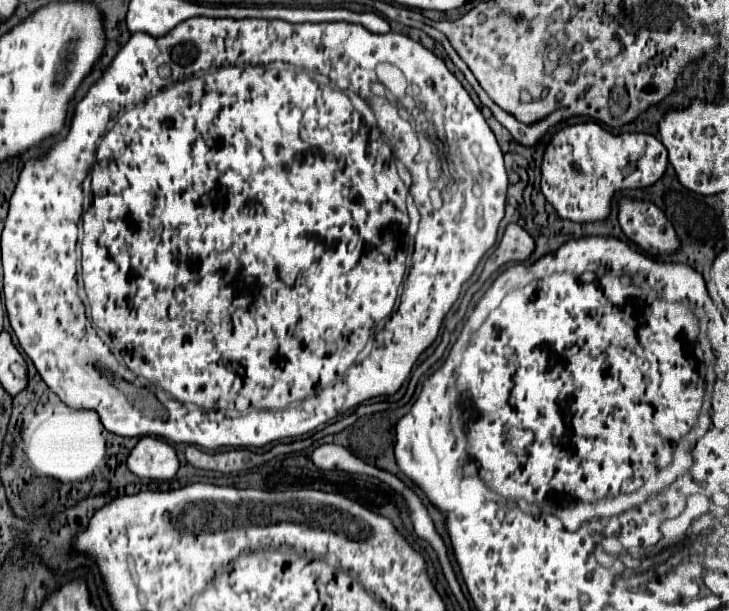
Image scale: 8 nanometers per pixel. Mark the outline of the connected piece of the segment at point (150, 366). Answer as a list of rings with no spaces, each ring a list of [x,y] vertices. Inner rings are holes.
[[[195,18],[195,20],[185,20],[185,22],[183,22],[183,24],[179,24],[179,28],[175,28],[175,30],[171,30],[171,32],[169,32],[169,34],[167,34],[167,36],[163,36],[163,38],[153,38],[153,36],[147,36],[147,34],[145,34],[145,32],[137,32],[137,34],[133,34],[133,36],[131,36],[131,38],[129,38],[129,42],[127,42],[127,44],[125,44],[125,46],[123,46],[123,48],[121,48],[121,52],[119,52],[119,54],[117,54],[117,56],[115,56],[115,60],[113,60],[113,62],[111,62],[111,66],[109,66],[109,70],[107,70],[107,72],[105,72],[105,74],[103,74],[103,78],[101,78],[101,80],[99,80],[99,82],[97,82],[97,84],[93,84],[93,86],[91,86],[91,90],[89,90],[89,92],[87,92],[87,94],[85,94],[85,98],[83,98],[83,100],[81,100],[81,102],[79,102],[79,104],[77,104],[77,108],[75,108],[75,116],[73,116],[73,120],[71,120],[71,130],[69,130],[69,136],[67,136],[67,138],[63,138],[63,140],[59,140],[59,142],[57,142],[57,144],[55,144],[55,146],[53,146],[53,148],[51,148],[51,152],[49,152],[49,154],[47,154],[47,156],[45,156],[45,158],[43,158],[43,160],[29,160],[29,162],[27,162],[27,164],[25,164],[25,168],[23,168],[23,172],[21,172],[21,176],[19,176],[19,182],[17,182],[17,188],[15,188],[15,192],[13,192],[13,196],[11,196],[11,198],[10,198],[10,200],[9,200],[9,214],[7,214],[7,218],[5,218],[5,228],[3,228],[3,236],[1,236],[1,260],[3,260],[3,294],[5,294],[5,306],[6,306],[6,313],[7,313],[7,316],[9,316],[9,322],[10,322],[10,325],[11,325],[11,328],[13,328],[13,332],[15,332],[15,334],[17,334],[17,338],[19,338],[19,344],[21,344],[21,348],[23,348],[23,350],[25,350],[25,354],[27,354],[27,356],[29,356],[29,358],[31,358],[31,360],[33,360],[33,364],[35,364],[35,368],[37,368],[37,372],[39,372],[39,374],[41,374],[41,378],[43,378],[43,382],[45,382],[45,384],[47,384],[47,386],[49,386],[49,388],[51,388],[51,390],[53,390],[53,392],[55,392],[55,394],[57,394],[57,396],[59,396],[59,398],[61,398],[61,402],[65,402],[65,404],[67,404],[67,406],[71,406],[71,408],[93,408],[93,410],[97,410],[97,414],[99,414],[99,418],[101,418],[101,422],[103,422],[103,426],[105,426],[105,428],[107,428],[107,430],[109,430],[109,432],[113,432],[113,434],[119,434],[119,436],[129,436],[129,438],[131,438],[131,436],[137,436],[137,438],[141,438],[141,436],[157,436],[157,438],[163,438],[163,440],[167,440],[167,442],[185,442],[185,444],[195,444],[195,446],[201,446],[201,448],[207,448],[207,450],[219,450],[219,448],[261,448],[261,446],[265,446],[265,444],[269,444],[269,442],[275,442],[275,440],[277,440],[277,442],[279,442],[279,440],[283,440],[283,438],[295,438],[295,436],[301,436],[301,434],[305,434],[305,432],[311,432],[311,430],[315,430],[315,428],[317,428],[317,426],[321,426],[321,424],[325,424],[325,422],[329,422],[329,420],[333,420],[333,418],[337,418],[337,416],[341,416],[341,414],[345,414],[345,412],[347,412],[347,410],[353,410],[353,408],[357,408],[357,406],[359,406],[359,404],[361,404],[361,402],[365,402],[365,400],[369,400],[369,398],[375,398],[375,396],[383,396],[383,394],[395,394],[395,392],[397,392],[397,390],[399,390],[399,388],[401,388],[401,384],[403,384],[403,382],[405,382],[405,378],[407,378],[407,376],[409,376],[409,372],[411,372],[411,368],[413,368],[413,364],[415,364],[415,360],[417,360],[417,358],[419,358],[419,354],[421,354],[421,352],[423,352],[423,350],[425,350],[425,348],[427,348],[427,346],[429,346],[429,344],[431,344],[431,342],[433,342],[433,340],[435,340],[435,338],[437,338],[437,332],[439,332],[439,328],[441,328],[441,322],[443,322],[443,318],[445,318],[445,316],[447,316],[447,312],[449,312],[449,310],[451,310],[451,304],[453,304],[453,302],[455,302],[455,298],[457,298],[457,296],[459,296],[459,286],[461,286],[461,284],[463,284],[463,282],[465,282],[465,280],[467,280],[467,278],[469,278],[469,276],[472,276],[472,275],[473,275],[473,273],[474,273],[474,271],[475,271],[475,269],[476,269],[476,267],[477,267],[477,265],[478,265],[478,263],[479,263],[479,258],[481,258],[481,256],[483,256],[483,254],[485,254],[485,252],[487,252],[487,250],[489,250],[489,248],[491,248],[491,246],[493,246],[493,244],[495,244],[495,238],[497,238],[497,228],[499,228],[499,222],[501,222],[501,218],[503,218],[503,214],[505,214],[505,204],[506,204],[506,196],[507,196],[507,189],[508,189],[508,184],[509,184],[509,179],[508,179],[508,175],[507,175],[507,171],[506,171],[506,168],[505,168],[505,166],[503,166],[503,154],[501,154],[501,148],[499,148],[499,144],[497,144],[497,140],[495,140],[495,134],[493,134],[493,132],[491,132],[491,128],[489,128],[489,126],[487,126],[487,122],[485,122],[485,118],[483,118],[483,114],[481,114],[481,112],[479,112],[479,108],[477,108],[477,106],[475,106],[475,102],[473,102],[473,100],[471,100],[471,96],[469,96],[469,92],[467,92],[467,90],[465,90],[465,88],[463,88],[463,86],[461,86],[461,82],[459,82],[459,80],[457,80],[457,78],[455,78],[455,76],[453,76],[453,74],[451,74],[451,72],[449,72],[449,68],[447,68],[447,66],[445,66],[445,62],[443,62],[443,60],[441,60],[441,58],[437,58],[437,56],[435,56],[435,54],[433,54],[433,52],[429,52],[429,50],[427,50],[427,48],[423,48],[423,46],[421,46],[421,44],[419,44],[419,42],[415,42],[415,40],[411,40],[411,38],[409,38],[409,36],[403,36],[403,34],[397,34],[397,32],[387,32],[387,34],[373,34],[373,32],[369,32],[369,30],[365,30],[365,28],[363,28],[363,26],[359,26],[359,24],[349,24],[349,22],[321,22],[321,24],[311,24],[311,22],[305,22],[305,24],[291,24],[291,22],[285,22],[285,20],[265,20],[265,18],[241,18],[241,19],[240,19],[240,20],[237,20],[237,19],[233,19],[233,18]],[[163,68],[167,68],[167,70],[169,70],[169,72],[167,72],[167,74],[161,74],[161,70],[163,70]],[[376,69],[383,69],[383,74],[388,74],[388,80],[389,80],[389,79],[390,79],[390,78],[391,78],[391,81],[392,81],[392,84],[391,84],[391,86],[389,86],[389,88],[387,88],[387,87],[386,87],[386,86],[384,86],[384,84],[382,84],[382,83],[381,83],[381,82],[380,82],[380,81],[379,81],[379,80],[378,80],[378,78],[377,78],[377,74],[376,74]],[[113,118],[115,118],[115,126],[113,126],[113,128],[111,128],[111,130],[109,130],[109,132],[107,132],[107,134],[105,134],[105,132],[106,132],[106,130],[107,130],[107,124],[109,124],[109,122],[111,122],[111,120],[113,120]],[[432,120],[439,120],[439,128],[445,128],[445,136],[446,136],[446,144],[447,144],[447,145],[448,145],[448,146],[449,146],[449,157],[450,157],[450,159],[451,159],[451,160],[453,160],[453,166],[455,166],[455,170],[457,170],[457,174],[461,174],[461,178],[463,178],[463,181],[461,181],[461,184],[458,184],[458,190],[457,190],[457,194],[455,194],[455,196],[453,196],[453,198],[451,198],[451,202],[449,202],[449,204],[444,204],[444,203],[443,203],[443,202],[442,202],[442,203],[441,203],[441,201],[440,201],[440,200],[434,200],[434,197],[437,197],[437,196],[436,196],[436,195],[435,195],[435,187],[436,187],[436,185],[437,185],[437,180],[438,180],[438,179],[439,179],[439,178],[440,178],[440,177],[441,177],[441,173],[442,173],[442,170],[441,170],[441,167],[440,167],[440,163],[439,163],[439,160],[438,160],[438,158],[437,158],[437,156],[436,156],[436,154],[435,154],[435,148],[434,148],[434,145],[433,145],[433,143],[432,143],[432,142],[431,142],[431,140],[430,140],[430,138],[429,138],[429,137],[428,137],[428,135],[431,135],[431,134],[432,134],[432,130],[431,130],[431,128],[436,128],[436,127],[435,127],[435,124],[434,124],[434,123],[433,123],[433,121],[432,121]],[[397,169],[398,169],[398,174],[399,174],[399,172],[403,172],[403,171],[405,171],[405,169],[407,169],[407,170],[408,170],[408,171],[409,171],[409,172],[410,172],[410,173],[411,173],[411,176],[412,176],[412,177],[401,177],[401,178],[399,178],[399,176],[397,176]],[[90,171],[91,171],[91,174],[93,174],[93,200],[91,200],[91,206],[89,206],[89,210],[87,210],[87,212],[83,212],[83,202],[84,202],[84,196],[83,196],[83,188],[81,188],[81,186],[82,186],[82,184],[83,184],[83,180],[85,180],[85,178],[87,178],[87,176],[88,176],[88,175],[89,175],[89,173],[90,173]],[[405,185],[406,185],[406,186],[408,186],[408,187],[410,187],[410,194],[413,194],[413,198],[415,198],[415,203],[414,203],[414,200],[413,200],[413,198],[412,198],[412,196],[411,196],[411,195],[408,195],[408,197],[407,197],[407,200],[406,200],[406,204],[407,204],[407,210],[408,210],[408,214],[409,214],[409,218],[410,218],[410,222],[409,222],[409,225],[408,225],[408,227],[407,227],[407,230],[406,230],[406,237],[407,237],[407,242],[406,242],[406,246],[405,246],[405,248],[403,248],[403,236],[405,236],[405,226],[407,226],[407,210],[405,210],[405,196],[407,196],[407,192],[409,192],[409,190],[407,190],[407,188],[405,188]],[[82,212],[83,212],[83,230],[85,230],[85,236],[83,236],[83,244],[81,244],[81,250],[83,250],[83,258],[81,258],[81,272],[83,272],[83,278],[85,278],[85,292],[87,292],[87,298],[89,298],[89,302],[91,302],[91,313],[86,313],[86,316],[87,316],[87,318],[88,318],[88,319],[89,319],[89,320],[87,320],[87,318],[85,318],[85,312],[83,312],[83,308],[85,308],[85,306],[83,306],[83,302],[81,302],[81,298],[79,298],[79,294],[78,294],[78,291],[77,291],[77,290],[78,290],[78,285],[77,285],[77,270],[78,270],[78,257],[77,257],[77,252],[76,252],[76,244],[77,244],[77,243],[78,243],[78,240],[79,240],[79,227],[78,227],[78,224],[79,224],[79,220],[81,220],[81,216],[82,216]],[[405,249],[406,249],[406,251],[407,251],[407,260],[406,260],[406,271],[405,271],[405,277],[404,277],[404,278],[407,278],[407,276],[408,276],[408,274],[409,274],[409,278],[407,278],[407,280],[405,280],[405,284],[403,284],[403,286],[402,286],[402,293],[401,293],[401,302],[399,302],[399,308],[397,308],[397,310],[395,310],[395,311],[394,311],[394,312],[393,312],[393,314],[391,314],[391,317],[390,317],[390,318],[389,318],[389,320],[387,320],[387,322],[385,322],[385,326],[384,326],[384,327],[383,327],[383,328],[382,328],[382,329],[381,329],[381,330],[379,330],[379,331],[378,331],[378,333],[377,333],[377,334],[376,334],[376,336],[375,336],[375,337],[374,337],[374,342],[372,342],[372,347],[365,347],[365,344],[367,344],[367,340],[369,340],[369,338],[371,338],[371,334],[373,334],[373,330],[375,330],[375,328],[377,328],[377,324],[379,324],[379,322],[381,322],[381,320],[383,320],[383,316],[387,316],[387,314],[389,314],[389,312],[391,312],[391,308],[393,308],[393,306],[395,306],[395,300],[397,300],[397,290],[399,290],[399,284],[401,284],[401,276],[403,276],[403,268],[405,268]],[[363,348],[372,348],[372,350],[371,350],[371,352],[369,352],[369,356],[365,356],[365,358],[363,358],[363,360],[361,360],[361,362],[357,362],[357,356],[359,356],[359,352],[361,352],[361,350],[363,350]],[[185,404],[195,404],[195,408],[193,408],[193,410],[191,410],[191,408],[187,408],[187,406],[185,406]],[[231,408],[233,408],[233,410],[239,410],[239,412],[243,412],[243,410],[247,410],[247,408],[253,408],[253,410],[251,410],[251,412],[249,412],[249,414],[229,414],[229,412],[227,412],[227,410],[231,410]]]

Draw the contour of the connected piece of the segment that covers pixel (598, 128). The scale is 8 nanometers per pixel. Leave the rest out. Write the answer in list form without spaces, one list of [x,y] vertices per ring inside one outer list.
[[[577,122],[557,130],[545,146],[541,160],[541,192],[561,218],[573,222],[605,220],[615,190],[643,188],[657,182],[665,172],[667,148],[653,134],[611,134],[601,124]]]

